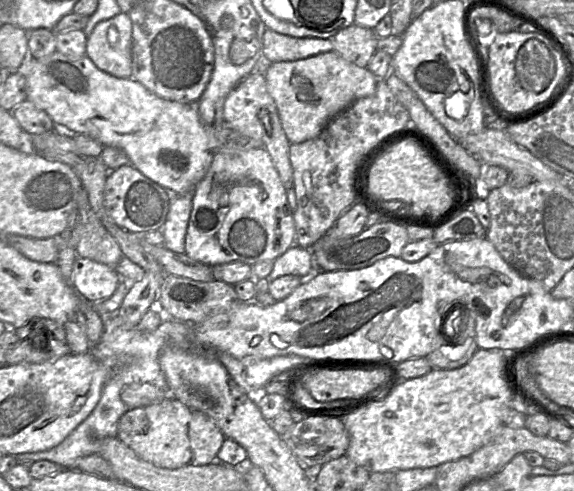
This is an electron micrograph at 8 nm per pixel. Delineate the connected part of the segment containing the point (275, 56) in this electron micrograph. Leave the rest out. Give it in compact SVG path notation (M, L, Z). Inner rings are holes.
M267 28L263 35L263 58L268 62L296 61L331 51L332 38L296 38Z

